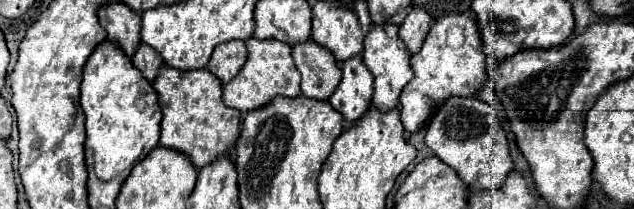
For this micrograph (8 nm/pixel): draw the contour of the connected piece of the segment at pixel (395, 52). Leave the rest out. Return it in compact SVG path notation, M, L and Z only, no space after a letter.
M381 23L381 25L371 25L367 39L363 41L363 61L367 63L367 69L375 77L375 91L373 91L373 103L381 111L389 111L395 105L399 105L399 93L401 89L409 83L413 77L413 71L409 67L411 53L407 51L407 45L399 39L399 27L395 23Z

